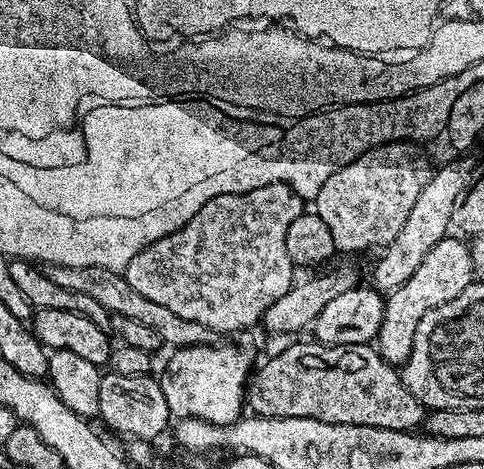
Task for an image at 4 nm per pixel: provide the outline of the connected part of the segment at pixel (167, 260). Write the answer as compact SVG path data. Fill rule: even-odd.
M285 183L262 185L258 189L250 189L246 193L237 195L219 195L206 201L206 205L202 205L202 209L198 209L198 213L194 213L194 217L190 217L190 221L186 221L186 225L182 225L182 229L178 229L174 233L170 233L170 237L162 237L158 241L154 241L154 245L142 249L142 253L138 253L138 257L134 257L134 261L130 261L130 265L122 274L130 285L130 289L142 293L142 297L150 297L150 301L158 301L158 305L166 305L166 309L178 313L178 317L186 317L186 321L198 321L198 325L206 325L217 333L244 331L247 327L254 326L255 323L257 326L263 320L266 309L270 309L270 305L274 305L274 301L278 301L278 297L282 297L294 286L294 278L292 279L294 268L290 256L286 253L286 229L290 229L294 217L305 214L305 211L305 200L300 199L298 193L294 193L294 189L290 189L290 185Z

